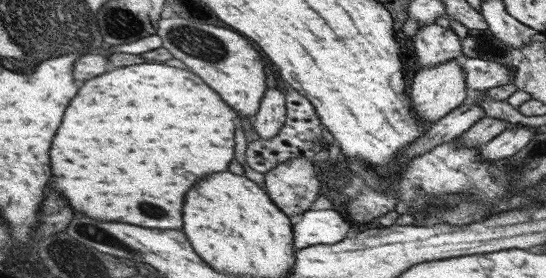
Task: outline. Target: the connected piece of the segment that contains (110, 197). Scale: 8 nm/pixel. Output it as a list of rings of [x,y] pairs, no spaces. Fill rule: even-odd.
[[[142,63],[142,65],[128,65],[128,67],[120,67],[114,71],[108,71],[104,75],[98,75],[94,79],[88,79],[78,93],[72,97],[72,101],[68,103],[62,123],[58,127],[58,137],[54,137],[52,147],[50,147],[50,183],[48,187],[52,191],[56,191],[66,205],[80,215],[92,217],[96,221],[118,221],[118,223],[130,223],[130,225],[138,225],[138,227],[148,227],[148,229],[180,229],[182,227],[182,217],[180,217],[180,209],[182,209],[182,197],[186,193],[186,189],[192,185],[190,179],[198,179],[206,173],[216,173],[216,171],[226,171],[228,163],[232,161],[232,125],[234,119],[234,111],[224,105],[220,101],[220,97],[202,83],[200,77],[196,77],[194,73],[188,71],[180,71],[168,65],[160,65],[160,63]]]

